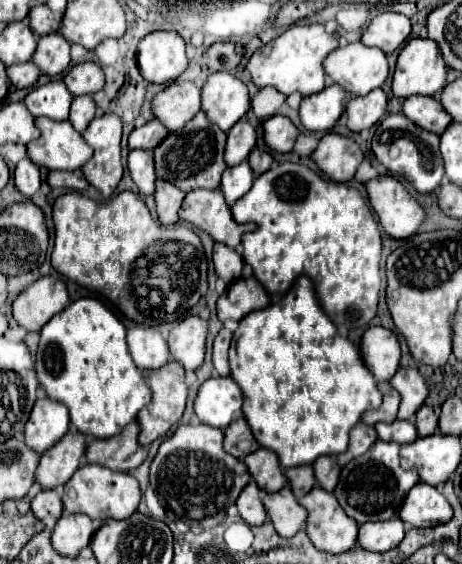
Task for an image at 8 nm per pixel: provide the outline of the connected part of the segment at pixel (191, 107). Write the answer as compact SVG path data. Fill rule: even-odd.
M176 80L154 96L152 112L174 132L200 112L200 104L200 88L192 80Z

